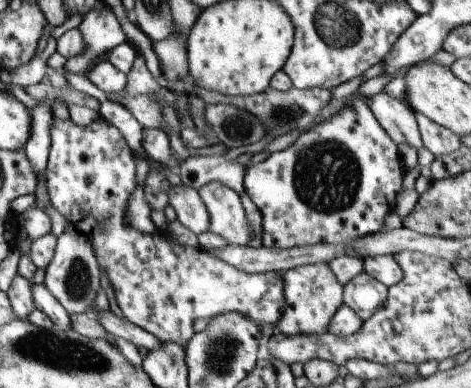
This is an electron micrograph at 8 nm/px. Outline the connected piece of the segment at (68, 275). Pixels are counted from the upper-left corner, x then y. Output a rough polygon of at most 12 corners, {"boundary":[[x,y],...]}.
{"boundary":[[71,222],[41,281],[68,314],[93,308],[100,267]]}

